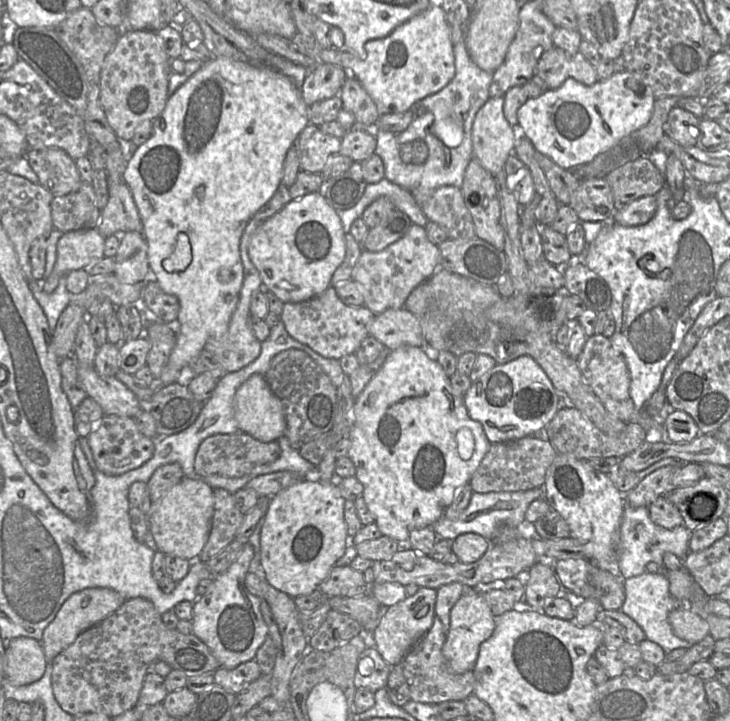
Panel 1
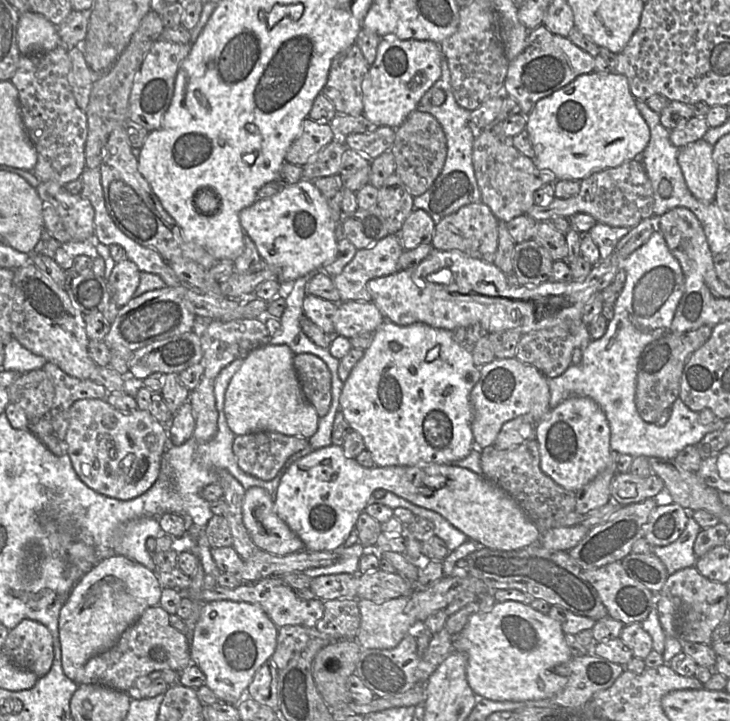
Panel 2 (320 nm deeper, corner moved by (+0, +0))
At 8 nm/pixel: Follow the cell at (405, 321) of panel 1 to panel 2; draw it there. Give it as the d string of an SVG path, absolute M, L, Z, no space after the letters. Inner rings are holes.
M340 302L333 317L335 335L350 339L363 332L374 333L385 320L373 302Z

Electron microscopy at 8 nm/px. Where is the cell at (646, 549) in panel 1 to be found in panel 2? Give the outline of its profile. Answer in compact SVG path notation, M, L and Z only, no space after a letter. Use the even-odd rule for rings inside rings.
M690 514L684 532L676 541L667 546L652 546L652 552L663 562L669 575L695 566L698 557L694 553L694 543L700 531L700 525Z

